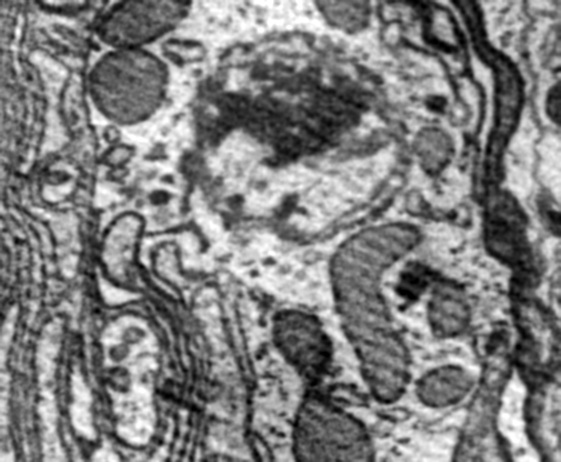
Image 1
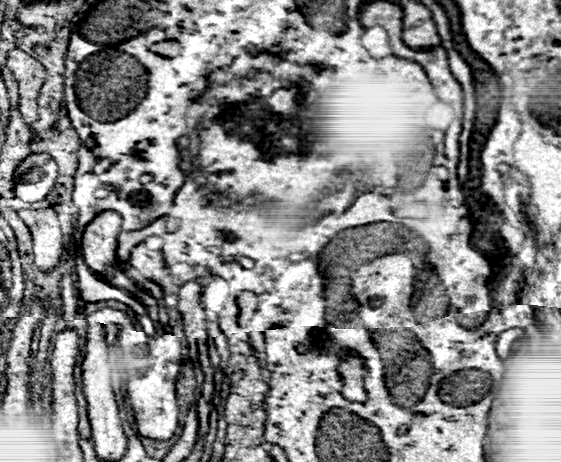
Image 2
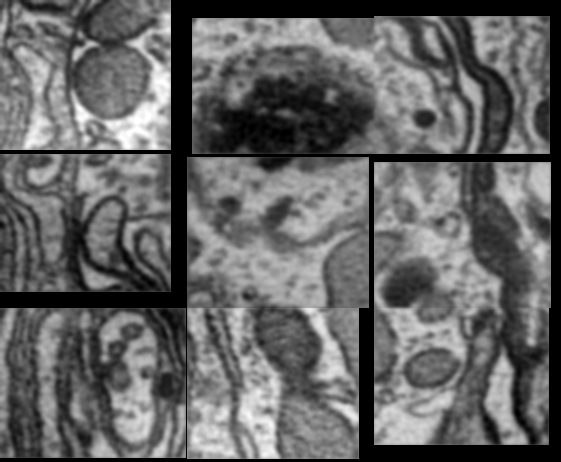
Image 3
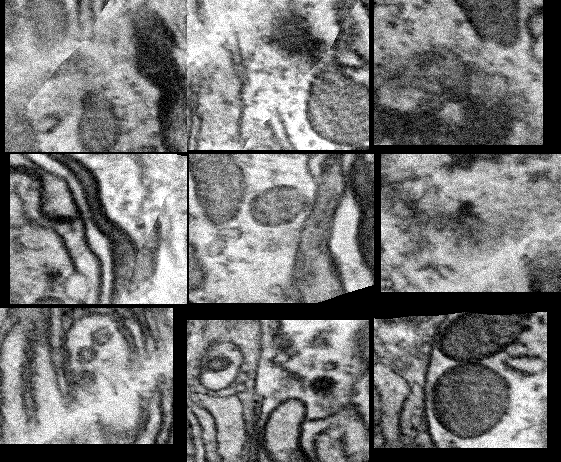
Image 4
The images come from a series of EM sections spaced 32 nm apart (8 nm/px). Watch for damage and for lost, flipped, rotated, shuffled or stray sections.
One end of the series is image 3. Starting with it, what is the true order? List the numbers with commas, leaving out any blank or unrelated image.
3, 1, 4, 2

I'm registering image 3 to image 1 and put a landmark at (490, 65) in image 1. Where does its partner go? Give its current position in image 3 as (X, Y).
(479, 80)

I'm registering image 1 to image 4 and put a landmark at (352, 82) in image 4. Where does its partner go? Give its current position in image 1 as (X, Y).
(339, 416)

